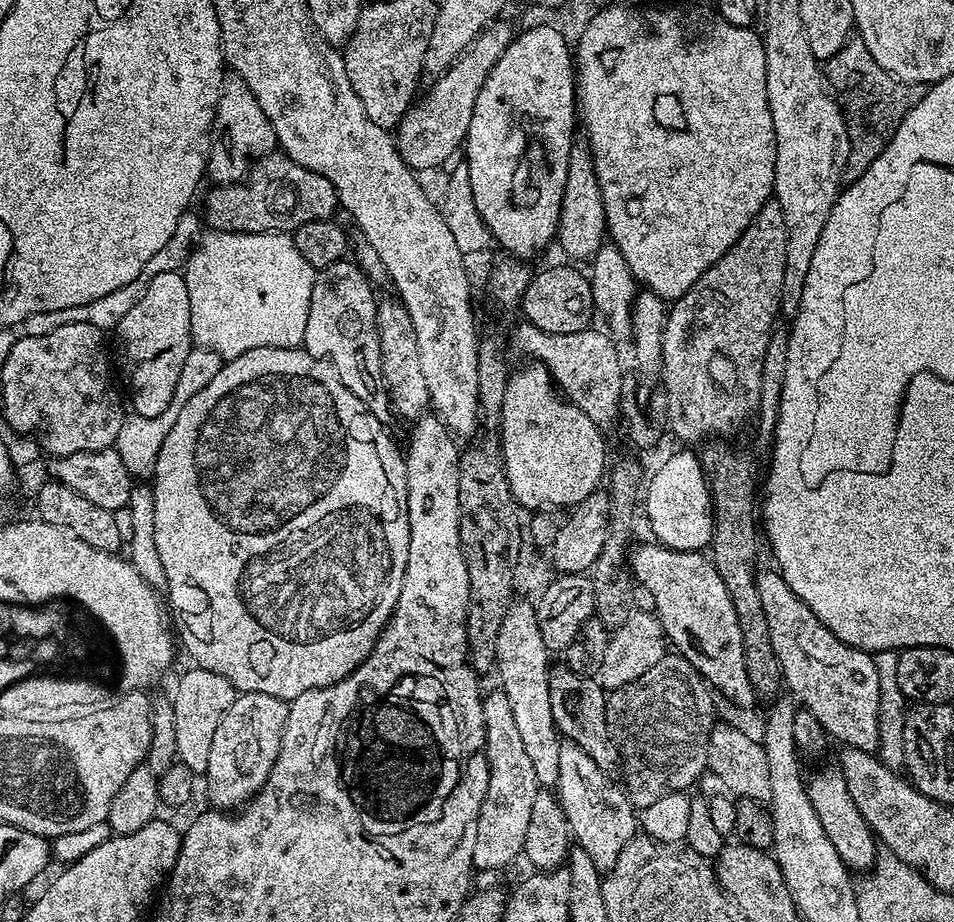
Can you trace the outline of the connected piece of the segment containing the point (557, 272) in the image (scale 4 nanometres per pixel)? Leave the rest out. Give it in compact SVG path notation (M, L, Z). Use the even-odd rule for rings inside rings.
M573 265L550 266L533 275L520 303L524 318L536 328L552 334L572 334L591 325L594 317L593 292L587 275Z

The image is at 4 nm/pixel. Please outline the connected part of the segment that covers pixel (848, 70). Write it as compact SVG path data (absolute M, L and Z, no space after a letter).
M849 38L844 48L827 60L826 79L846 126L848 164L843 179L851 182L886 150L890 138L894 138L898 126L902 126L902 118L922 102L926 88L923 84L908 84L882 70L882 66L874 62L874 54L866 50L866 42L859 38Z

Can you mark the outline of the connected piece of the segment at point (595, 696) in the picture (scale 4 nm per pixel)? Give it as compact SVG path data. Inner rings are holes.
M566 666L553 667L548 673L548 685L550 686L550 710L554 714L557 733L567 743L576 744L604 772L609 774L617 771L620 762L620 752L616 749L616 743L608 735L608 723L606 722L606 690L600 685L599 679L583 676Z

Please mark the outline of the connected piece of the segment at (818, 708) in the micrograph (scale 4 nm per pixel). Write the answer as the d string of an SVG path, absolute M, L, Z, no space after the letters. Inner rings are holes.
M772 566L761 567L756 574L756 589L758 599L762 602L762 610L766 613L766 623L770 625L770 642L774 642L774 654L778 654L778 662L782 666L784 675L783 683L793 697L803 707L808 708L822 722L824 731L833 741L841 740L841 745L849 748L857 748L863 752L875 753L880 747L878 742L878 698L880 687L878 686L878 670L874 666L872 656L869 653L851 648L846 642L842 642L818 618L814 618L814 610L786 586L782 574Z

